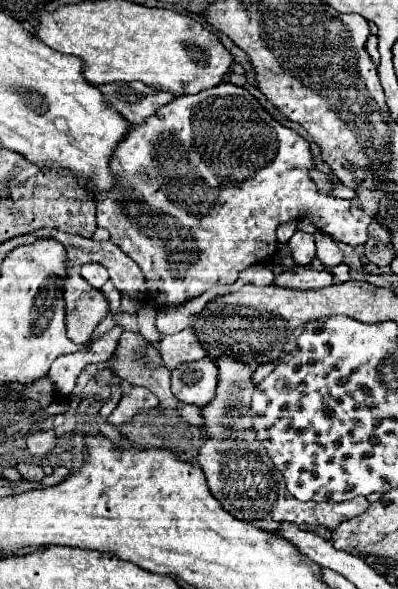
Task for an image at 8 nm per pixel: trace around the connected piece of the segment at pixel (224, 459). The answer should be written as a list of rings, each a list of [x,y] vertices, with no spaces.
[[[217,356],[213,360],[217,364],[217,390],[215,390],[215,396],[209,404],[205,404],[201,408],[201,416],[203,416],[203,434],[207,436],[205,444],[199,448],[199,454],[197,454],[197,462],[201,464],[205,476],[207,476],[207,484],[209,484],[209,490],[211,494],[221,502],[221,506],[233,514],[235,518],[239,520],[245,520],[249,524],[255,524],[259,526],[261,530],[267,530],[267,532],[275,532],[281,528],[281,522],[291,522],[295,526],[301,526],[301,524],[309,524],[309,526],[325,526],[329,530],[337,528],[341,522],[349,520],[349,518],[355,518],[355,516],[361,516],[369,502],[367,498],[353,498],[349,502],[299,502],[297,498],[293,498],[285,486],[285,478],[283,474],[273,466],[269,454],[263,450],[261,442],[257,440],[257,434],[253,430],[253,422],[251,422],[251,396],[253,396],[253,390],[255,390],[255,384],[251,380],[255,368],[249,366],[249,364],[243,364],[241,360],[237,358],[231,358],[231,356]]]

